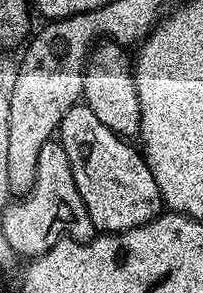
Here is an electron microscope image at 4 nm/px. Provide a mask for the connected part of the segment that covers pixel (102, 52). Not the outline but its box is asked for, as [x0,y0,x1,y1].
[83,40,141,140]

